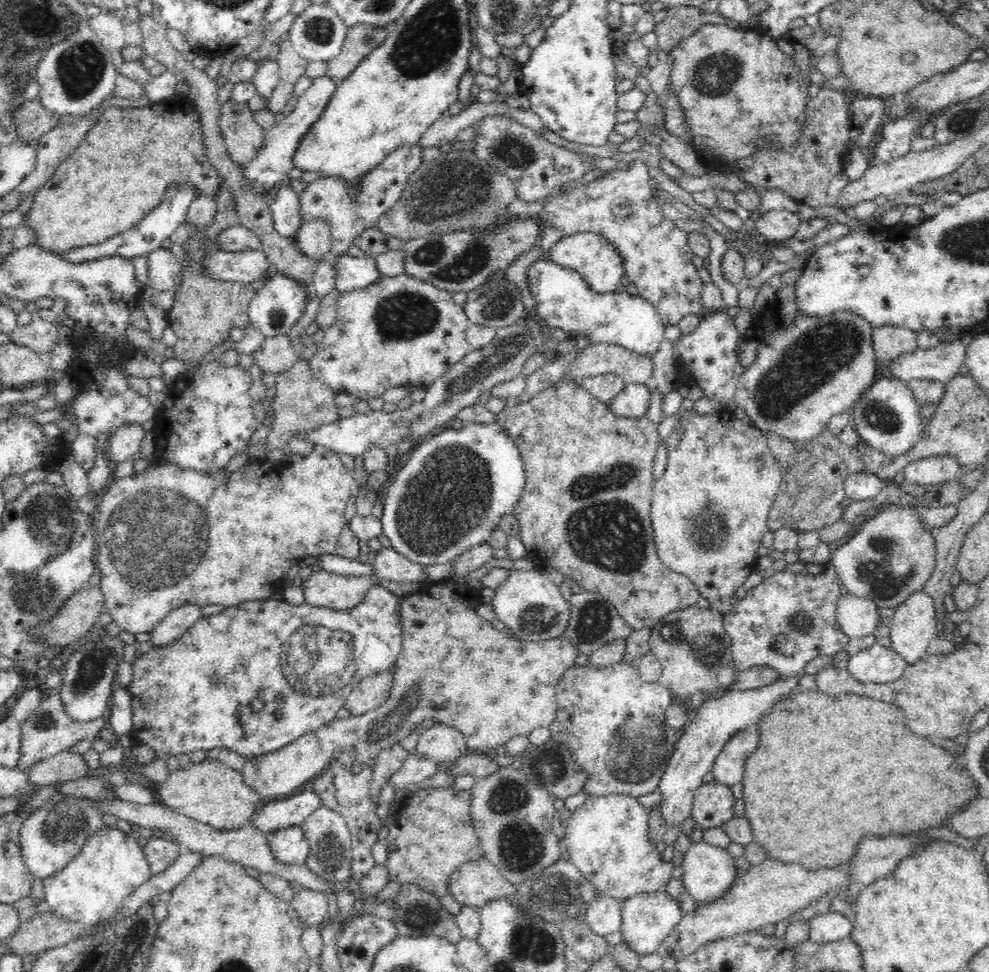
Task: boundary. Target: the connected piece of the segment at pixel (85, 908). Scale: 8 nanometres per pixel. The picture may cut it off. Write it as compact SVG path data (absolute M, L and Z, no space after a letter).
M108 827L94 833L70 864L43 880L45 903L57 916L77 921L85 927L98 925L111 918L120 904L150 880L150 865L142 850L142 843L126 835L118 827Z

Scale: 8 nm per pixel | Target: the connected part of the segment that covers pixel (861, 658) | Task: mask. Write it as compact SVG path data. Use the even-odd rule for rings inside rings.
M875 642L872 646L850 657L847 669L860 682L888 684L898 680L908 665L898 652Z

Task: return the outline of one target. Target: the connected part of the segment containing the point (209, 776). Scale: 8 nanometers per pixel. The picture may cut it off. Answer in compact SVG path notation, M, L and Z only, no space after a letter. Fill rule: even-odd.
M212 756L185 768L173 766L168 778L158 785L157 792L159 800L168 808L223 831L236 830L250 823L263 803L261 796L246 786L241 772L226 767Z

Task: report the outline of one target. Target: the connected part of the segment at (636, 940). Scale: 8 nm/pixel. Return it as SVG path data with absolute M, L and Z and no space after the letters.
M650 892L650 894L634 896L624 900L622 905L621 934L623 940L640 956L654 953L683 918L678 901L667 892Z

